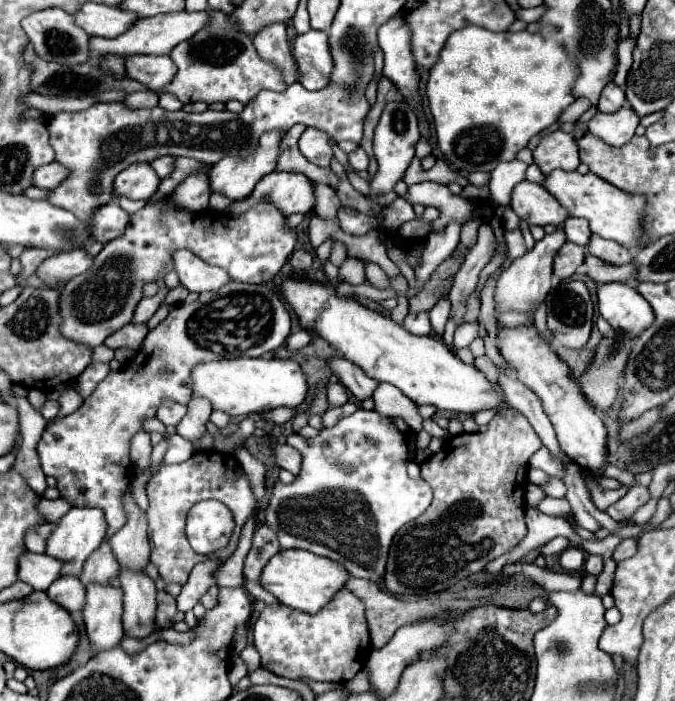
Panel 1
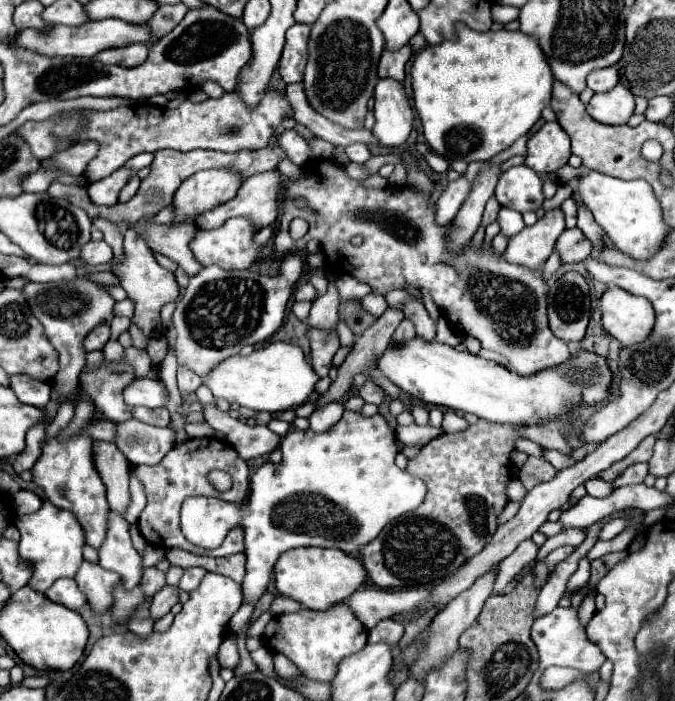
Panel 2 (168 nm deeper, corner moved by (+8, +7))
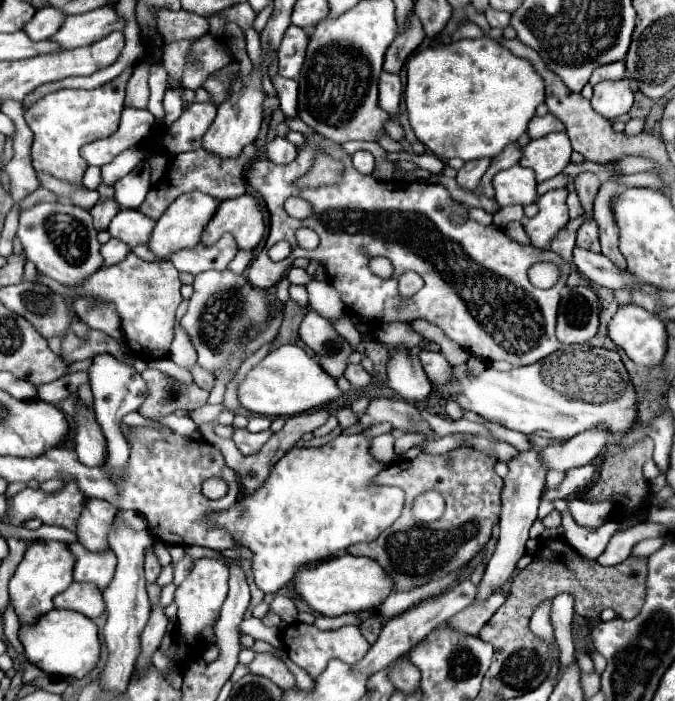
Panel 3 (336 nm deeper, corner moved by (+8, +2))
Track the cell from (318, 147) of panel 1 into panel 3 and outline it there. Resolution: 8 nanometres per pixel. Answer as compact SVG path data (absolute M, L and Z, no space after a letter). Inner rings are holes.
M274 138L266 146L266 156L274 164L288 164L296 158L296 146L290 144L286 138Z

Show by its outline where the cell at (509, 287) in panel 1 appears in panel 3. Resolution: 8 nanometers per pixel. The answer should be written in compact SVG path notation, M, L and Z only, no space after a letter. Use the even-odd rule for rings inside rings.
M558 188L552 192L546 192L538 198L538 214L526 222L526 234L532 240L532 246L548 250L550 240L558 234L560 228L564 228L570 220L568 206L566 206L566 188Z

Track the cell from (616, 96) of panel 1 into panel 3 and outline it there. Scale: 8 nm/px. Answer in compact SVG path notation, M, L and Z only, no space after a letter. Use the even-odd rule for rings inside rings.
M618 60L616 64L604 64L604 66L596 68L592 72L592 76L590 76L590 84L596 86L604 78L608 78L608 80L620 80L620 78L624 78L624 60Z

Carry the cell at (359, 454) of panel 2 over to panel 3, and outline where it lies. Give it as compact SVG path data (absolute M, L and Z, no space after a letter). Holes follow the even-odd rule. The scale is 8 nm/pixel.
M352 434L336 436L320 448L292 448L270 472L268 480L252 496L240 498L228 512L212 514L210 520L226 528L242 546L254 552L252 572L256 586L264 594L274 594L286 584L290 584L300 568L342 554L348 546L358 542L376 540L392 522L400 516L404 508L404 492L396 486L374 486L370 480L384 468L376 462L368 450L370 440Z

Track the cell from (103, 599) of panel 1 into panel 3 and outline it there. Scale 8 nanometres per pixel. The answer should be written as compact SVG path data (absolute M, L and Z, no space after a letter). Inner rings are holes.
M72 542L68 550L74 554L74 580L76 582L94 582L100 590L104 590L116 570L116 556L108 548L104 552L88 552L82 544Z

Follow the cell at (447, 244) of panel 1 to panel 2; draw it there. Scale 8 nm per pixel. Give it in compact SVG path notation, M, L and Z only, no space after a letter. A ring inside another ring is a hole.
M464 177L448 183L446 191L440 195L440 199L436 203L436 223L442 227L452 223L452 219L456 217L458 209L464 203L464 199L468 197L468 193L470 193L470 185Z

